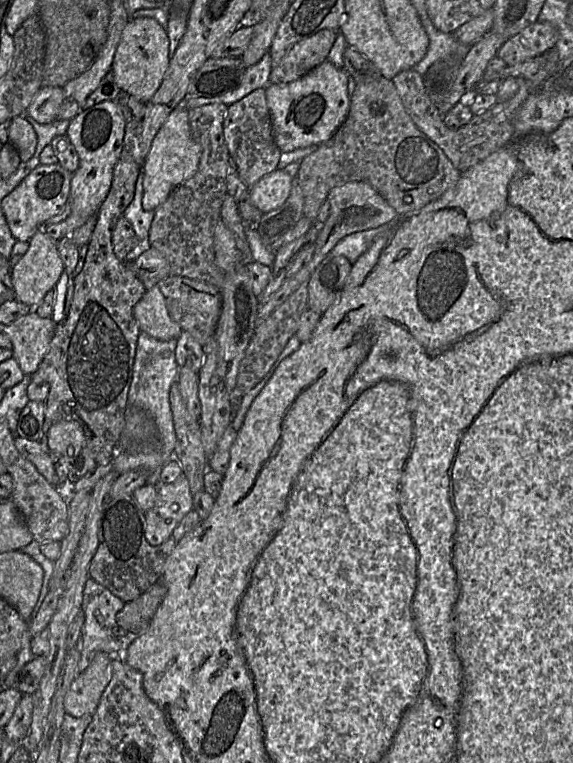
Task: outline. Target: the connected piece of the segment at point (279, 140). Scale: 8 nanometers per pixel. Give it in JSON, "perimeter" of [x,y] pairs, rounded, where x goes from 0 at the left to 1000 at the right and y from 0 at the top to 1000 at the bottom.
{"perimeter":[[[574,79],[515,106],[469,109],[464,130],[475,155],[478,183],[490,199],[557,190],[574,183],[607,152],[611,128],[606,114],[606,93],[588,89]]]}

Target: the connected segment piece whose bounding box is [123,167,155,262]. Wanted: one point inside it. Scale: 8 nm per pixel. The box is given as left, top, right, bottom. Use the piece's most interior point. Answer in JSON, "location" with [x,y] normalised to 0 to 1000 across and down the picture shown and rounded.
{"location":[246,288]}

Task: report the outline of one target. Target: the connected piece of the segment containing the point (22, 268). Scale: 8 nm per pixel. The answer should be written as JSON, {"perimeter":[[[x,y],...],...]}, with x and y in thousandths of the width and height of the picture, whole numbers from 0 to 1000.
{"perimeter":[[[77,300],[66,301],[51,315],[47,330],[19,351],[26,392],[65,402],[98,375],[110,355],[112,346],[99,328],[99,316]]]}

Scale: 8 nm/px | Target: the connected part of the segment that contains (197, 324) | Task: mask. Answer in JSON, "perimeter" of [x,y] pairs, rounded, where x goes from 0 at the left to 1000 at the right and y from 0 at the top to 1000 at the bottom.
{"perimeter":[[[295,360],[276,375],[284,384],[298,417],[319,434],[330,435],[351,452],[358,453],[375,438],[387,405],[386,383],[372,374],[346,366]]]}

